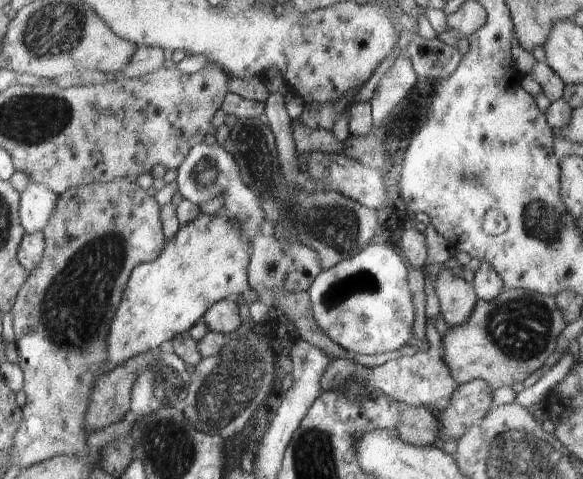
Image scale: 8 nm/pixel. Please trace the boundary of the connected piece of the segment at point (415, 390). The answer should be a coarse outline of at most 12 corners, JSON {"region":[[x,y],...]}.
{"region":[[426,350],[373,368],[332,360],[321,391],[351,380],[404,405],[446,407],[457,386]]}

